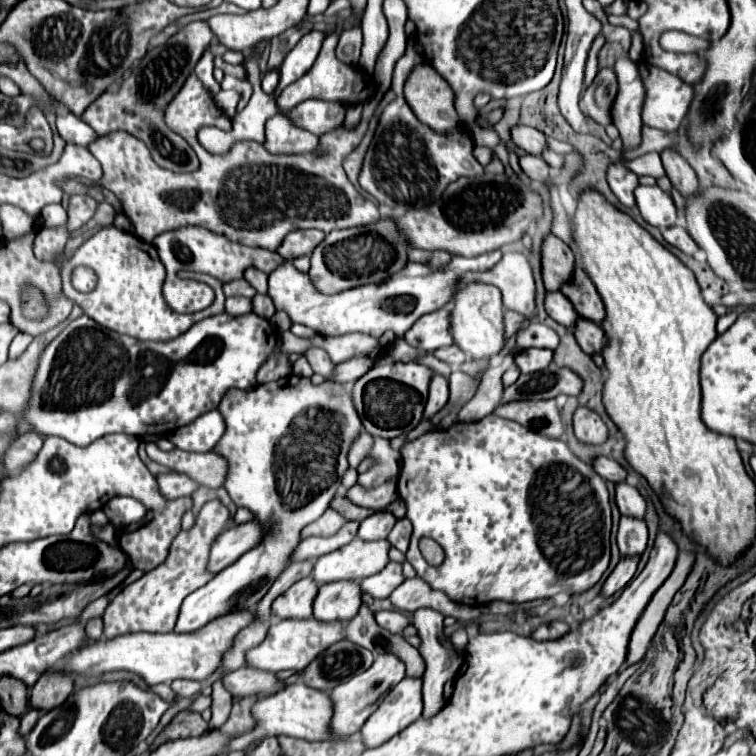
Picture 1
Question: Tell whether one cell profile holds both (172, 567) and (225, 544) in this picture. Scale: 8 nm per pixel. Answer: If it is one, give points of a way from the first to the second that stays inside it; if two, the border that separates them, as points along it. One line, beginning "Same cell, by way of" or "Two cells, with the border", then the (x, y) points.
Two cells, with the border (215, 574), (207, 570), (207, 562), (209, 562), (211, 546), (214, 544), (215, 538), (218, 538), (227, 529)

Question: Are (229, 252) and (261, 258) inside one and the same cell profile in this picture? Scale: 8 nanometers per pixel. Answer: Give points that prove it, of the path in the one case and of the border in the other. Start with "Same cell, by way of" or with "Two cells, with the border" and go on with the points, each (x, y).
Same cell, by way of (247, 257)

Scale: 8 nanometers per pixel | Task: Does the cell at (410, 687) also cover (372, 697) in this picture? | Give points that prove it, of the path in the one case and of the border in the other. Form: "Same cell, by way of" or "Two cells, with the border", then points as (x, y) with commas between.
Two cells, with the border (358, 737), (360, 729), (366, 724), (372, 713), (376, 712), (376, 709), (382, 704), (384, 697), (407, 676)

